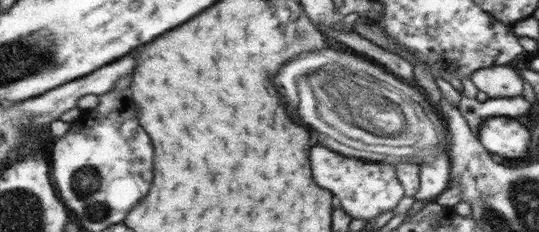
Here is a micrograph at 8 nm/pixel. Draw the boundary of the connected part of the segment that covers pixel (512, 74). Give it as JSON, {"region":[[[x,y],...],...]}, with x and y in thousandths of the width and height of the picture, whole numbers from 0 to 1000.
{"region":[[[937,280],[885,297],[874,315],[872,345],[904,422],[955,422],[970,371],[959,310]]]}

